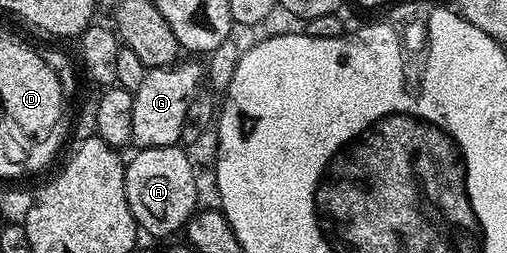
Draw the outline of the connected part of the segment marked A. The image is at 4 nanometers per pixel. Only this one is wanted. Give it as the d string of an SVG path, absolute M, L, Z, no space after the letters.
M170 144L160 148L140 148L134 154L136 156L125 164L125 194L129 210L142 231L144 228L151 236L171 236L178 228L180 231L197 211L195 203L199 200L199 188L195 185L195 168L183 146Z

